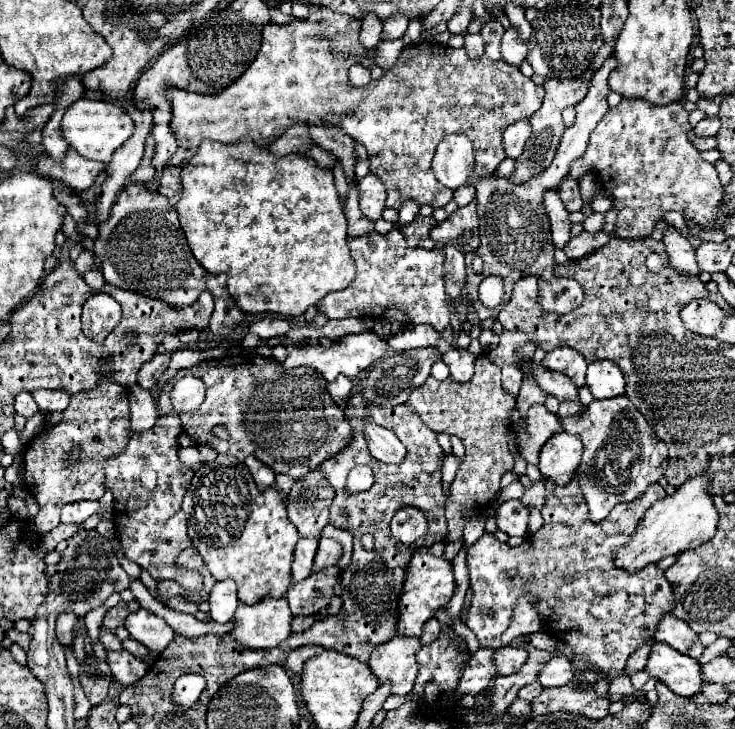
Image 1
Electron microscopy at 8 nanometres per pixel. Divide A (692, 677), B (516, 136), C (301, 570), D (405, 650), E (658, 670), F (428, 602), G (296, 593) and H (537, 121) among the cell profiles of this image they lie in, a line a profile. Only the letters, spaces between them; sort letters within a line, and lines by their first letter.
A E
B
C
D
F
G
H

